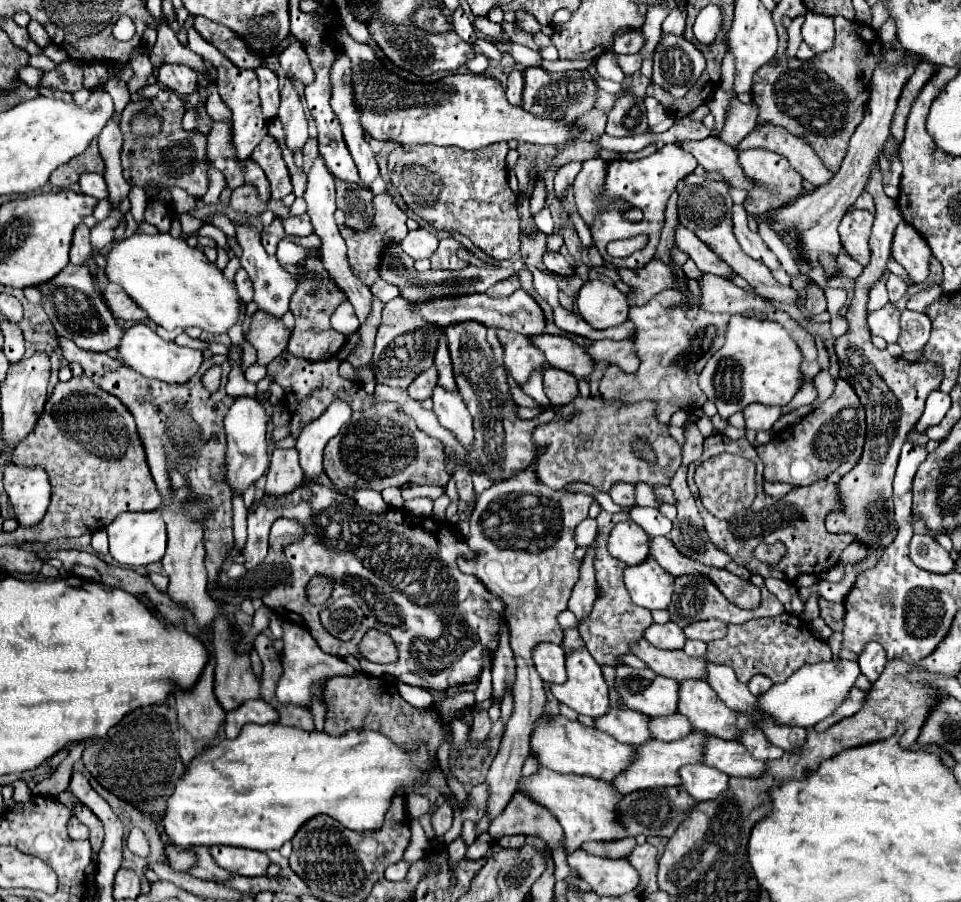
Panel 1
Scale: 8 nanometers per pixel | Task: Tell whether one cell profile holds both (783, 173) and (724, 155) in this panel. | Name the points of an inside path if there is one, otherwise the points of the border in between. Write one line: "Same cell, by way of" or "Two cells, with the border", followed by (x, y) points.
Two cells, with the border (738, 151), (738, 161), (741, 163), (742, 169), (750, 179), (759, 183), (760, 188)

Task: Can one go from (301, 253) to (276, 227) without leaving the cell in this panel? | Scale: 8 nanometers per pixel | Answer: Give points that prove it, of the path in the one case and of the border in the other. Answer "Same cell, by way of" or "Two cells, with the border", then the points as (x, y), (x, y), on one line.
Two cells, with the border (276, 255), (277, 244), (281, 240), (287, 239), (294, 241)

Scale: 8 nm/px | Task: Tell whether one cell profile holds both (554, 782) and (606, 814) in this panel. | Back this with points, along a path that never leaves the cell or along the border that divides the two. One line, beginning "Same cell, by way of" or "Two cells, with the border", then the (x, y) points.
Same cell, by way of (583, 796)

